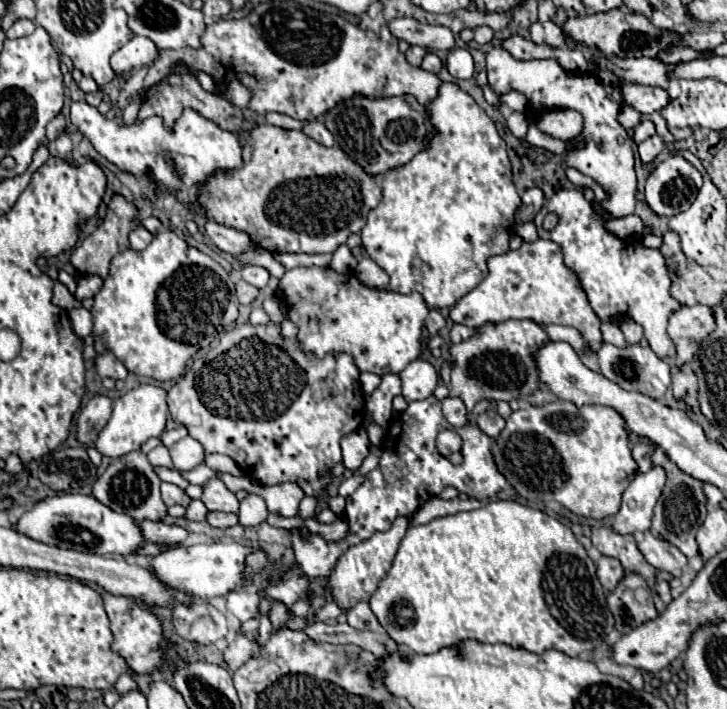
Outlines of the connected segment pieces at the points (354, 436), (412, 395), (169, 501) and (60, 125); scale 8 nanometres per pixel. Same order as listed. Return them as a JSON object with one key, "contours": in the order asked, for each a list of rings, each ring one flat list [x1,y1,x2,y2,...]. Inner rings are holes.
{"contours":[[[362,426,360,430,342,438,342,456,344,456,342,462,348,470,356,472,368,454,370,454,370,440]],[[418,358,400,372,400,380,402,380,402,396,406,398,406,402,414,402,424,400,434,392,438,384,438,374,430,362]],[[162,482,162,500,168,508,174,504,182,504,182,506,190,504,190,498,184,494,184,490,174,484,168,484,168,482]],[[58,114,52,122,48,122,48,126,46,126,46,138,54,140,58,134,64,132,64,128,66,128,66,118,64,118,64,114]]]}

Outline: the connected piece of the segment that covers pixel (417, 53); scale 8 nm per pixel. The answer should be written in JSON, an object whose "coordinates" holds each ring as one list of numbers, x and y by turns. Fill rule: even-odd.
{"coordinates":[[410,46,410,48,406,50,406,60,408,60,410,64,414,64,414,66,420,66,424,54,426,54,426,48,422,48,422,46]]}

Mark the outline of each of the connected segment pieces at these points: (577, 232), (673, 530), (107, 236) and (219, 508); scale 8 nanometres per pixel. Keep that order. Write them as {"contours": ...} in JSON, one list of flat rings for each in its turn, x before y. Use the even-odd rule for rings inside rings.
{"contours":[[[560,190,546,200,534,224,540,238,552,240,562,246,564,262,570,266,582,282,582,288,588,294,588,302,600,320,622,324,626,318,638,322,644,328,644,336,650,342,650,348,660,358,676,358,676,346,668,338,668,318,682,308,682,304,672,298,670,286,676,274,668,272,670,262,664,258,660,248,646,248,638,238,622,240,606,230,606,214,592,204,582,190],[548,212,556,212,560,222,554,230,546,232,542,220]],[[658,446,654,450,652,462,664,466,668,472,666,488,654,508,652,534,656,534,656,538,660,538,664,542,672,542,682,554,686,554,688,558,694,558,694,556,698,556,698,544,694,540,694,534,696,534,698,526,702,524,702,520,706,518,706,496,702,492,702,482,684,474,682,470,678,470,676,464,672,460,668,460,668,456]],[[114,196,112,202,108,204,108,214,104,216,104,222,98,226,96,232,92,232,90,236,86,236,80,244,80,248,76,248,76,252,72,252,70,256,70,262,74,264,74,268,80,272,80,274,98,274,102,278,108,276,108,266,110,266,110,260,128,250,130,248,130,242,128,242,128,234,130,230,134,230,136,226,140,224,140,218,138,218,138,210,132,202,128,202,124,196]],[[210,478,202,490,202,502,212,512,238,512,236,496,220,478]]]}

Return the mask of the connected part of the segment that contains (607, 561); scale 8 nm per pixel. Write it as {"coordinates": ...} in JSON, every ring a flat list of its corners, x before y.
{"coordinates":[[602,556,596,564,598,564,598,578,602,586,606,590,616,590,616,582,620,582,620,578,624,578,626,574,622,564,616,558,608,558,608,556]]}

